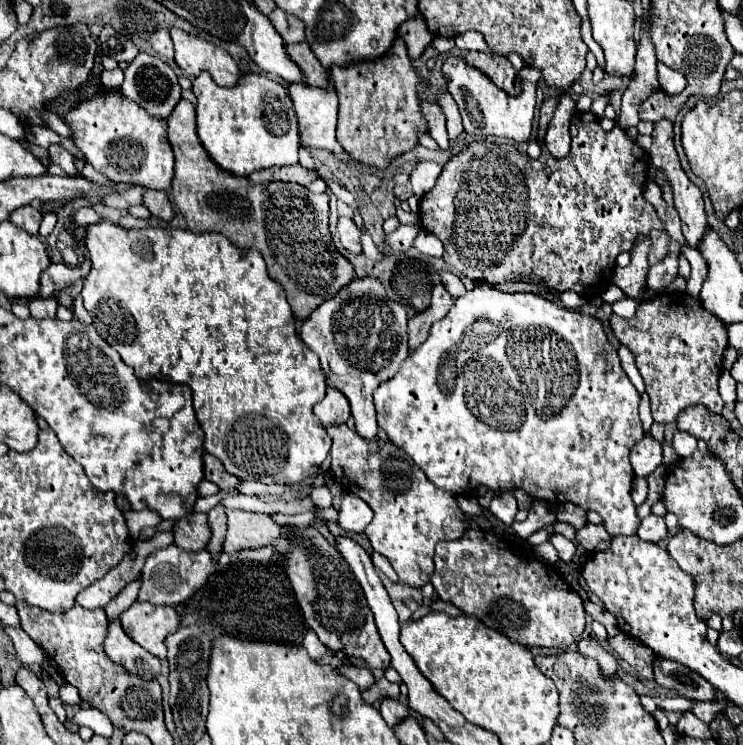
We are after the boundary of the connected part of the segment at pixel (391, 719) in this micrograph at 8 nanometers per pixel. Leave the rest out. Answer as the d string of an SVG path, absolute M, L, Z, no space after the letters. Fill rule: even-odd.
M386 698L386 700L382 700L382 704L380 704L380 714L382 714L382 718L384 718L384 722L390 726L390 728L394 728L398 722L402 722L404 718L408 718L408 708L404 706L404 704L398 704L396 700L390 700L390 698Z

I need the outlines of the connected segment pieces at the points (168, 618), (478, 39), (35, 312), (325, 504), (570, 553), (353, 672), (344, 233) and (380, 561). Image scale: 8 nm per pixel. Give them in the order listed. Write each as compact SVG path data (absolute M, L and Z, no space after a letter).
M134 602L120 616L124 632L146 648L156 658L166 658L164 638L178 630L178 614L172 606L154 606L148 602Z
M478 32L476 34L461 34L456 36L454 40L456 47L462 48L462 50L476 50L476 52L484 52L484 54L494 54L488 48L486 40Z
M34 298L30 302L32 318L56 318L56 298Z
M326 486L316 488L310 498L318 508L330 508L330 504L332 504L332 496L330 496L330 490Z
M550 539L550 542L554 544L559 558L564 562L571 562L575 553L576 547L568 539Z
M342 666L340 672L342 672L346 678L350 678L354 684L358 684L358 688L362 688L362 690L366 690L368 686L374 684L372 672L370 672L368 668L364 668L364 666Z
M340 218L338 220L338 234L340 234L340 242L348 252L360 254L362 246L360 246L360 232L354 224L352 218Z
M374 554L372 556L372 562L374 562L374 566L378 568L378 570L382 570L392 582L398 582L398 576L396 576L396 572L392 570L392 566L390 566L390 562L384 558L384 556L380 556L380 554Z

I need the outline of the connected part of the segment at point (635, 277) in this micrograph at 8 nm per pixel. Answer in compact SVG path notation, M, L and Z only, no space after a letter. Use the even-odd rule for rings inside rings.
M640 238L636 240L632 254L632 262L628 268L616 268L612 282L624 292L626 298L632 298L636 302L640 302L640 296L644 296L644 288L646 286L646 276L648 276L648 250L650 250L652 242L650 238Z

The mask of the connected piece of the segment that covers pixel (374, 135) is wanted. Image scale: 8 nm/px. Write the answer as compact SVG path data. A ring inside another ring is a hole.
M396 38L390 52L378 60L332 68L332 82L340 100L338 142L348 156L360 164L384 170L394 158L420 144L418 134L428 132L428 120L420 110L420 92L430 88L430 84L414 70L406 44L400 38Z

